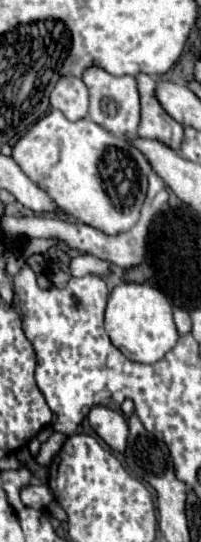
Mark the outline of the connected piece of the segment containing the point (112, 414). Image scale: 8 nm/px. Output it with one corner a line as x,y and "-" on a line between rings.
93,407
89,411
89,423
95,429
95,433
113,449
123,453
127,445
127,417
119,411
113,411
109,407

